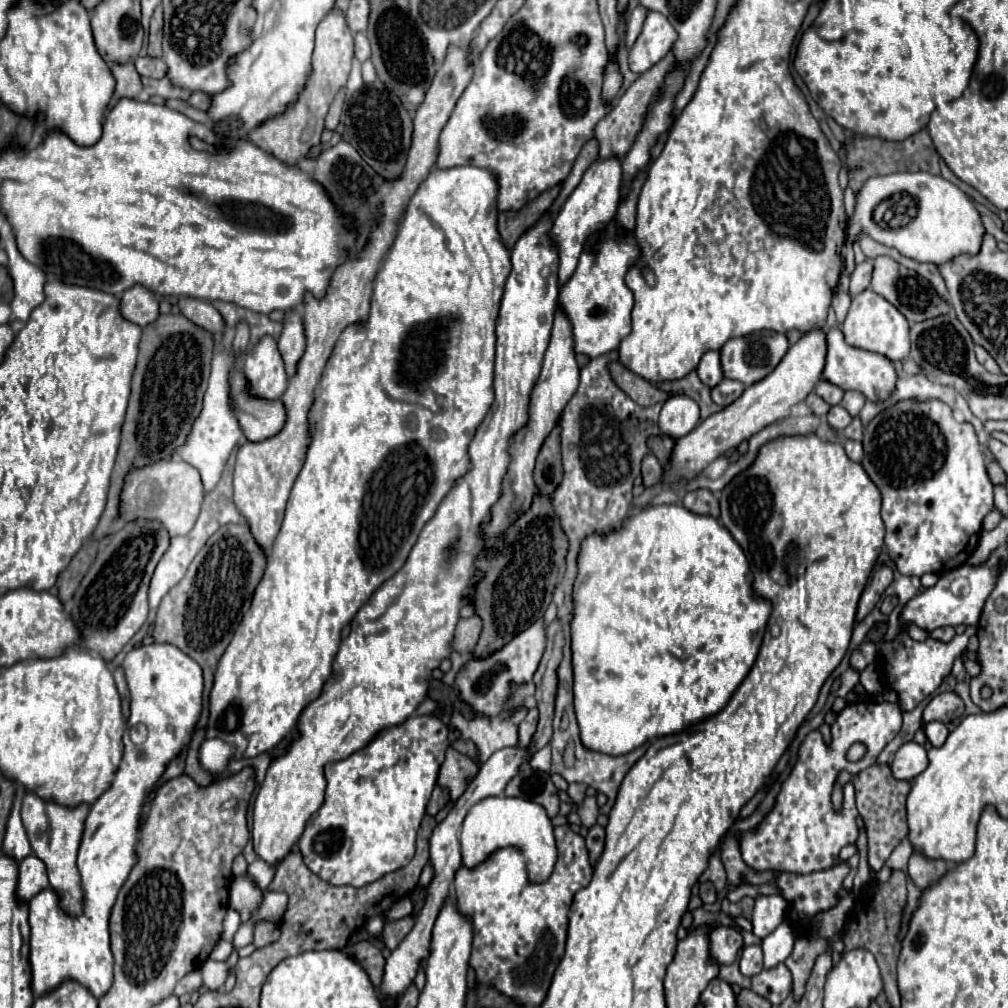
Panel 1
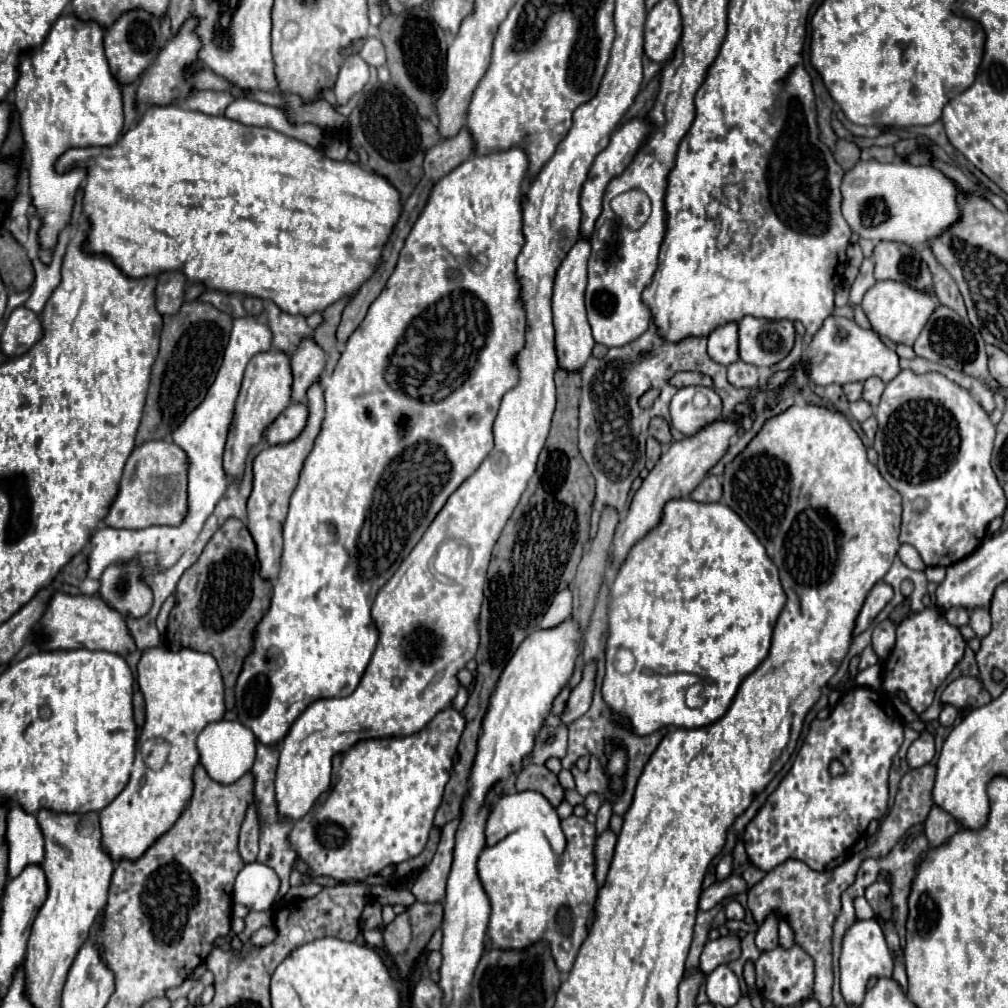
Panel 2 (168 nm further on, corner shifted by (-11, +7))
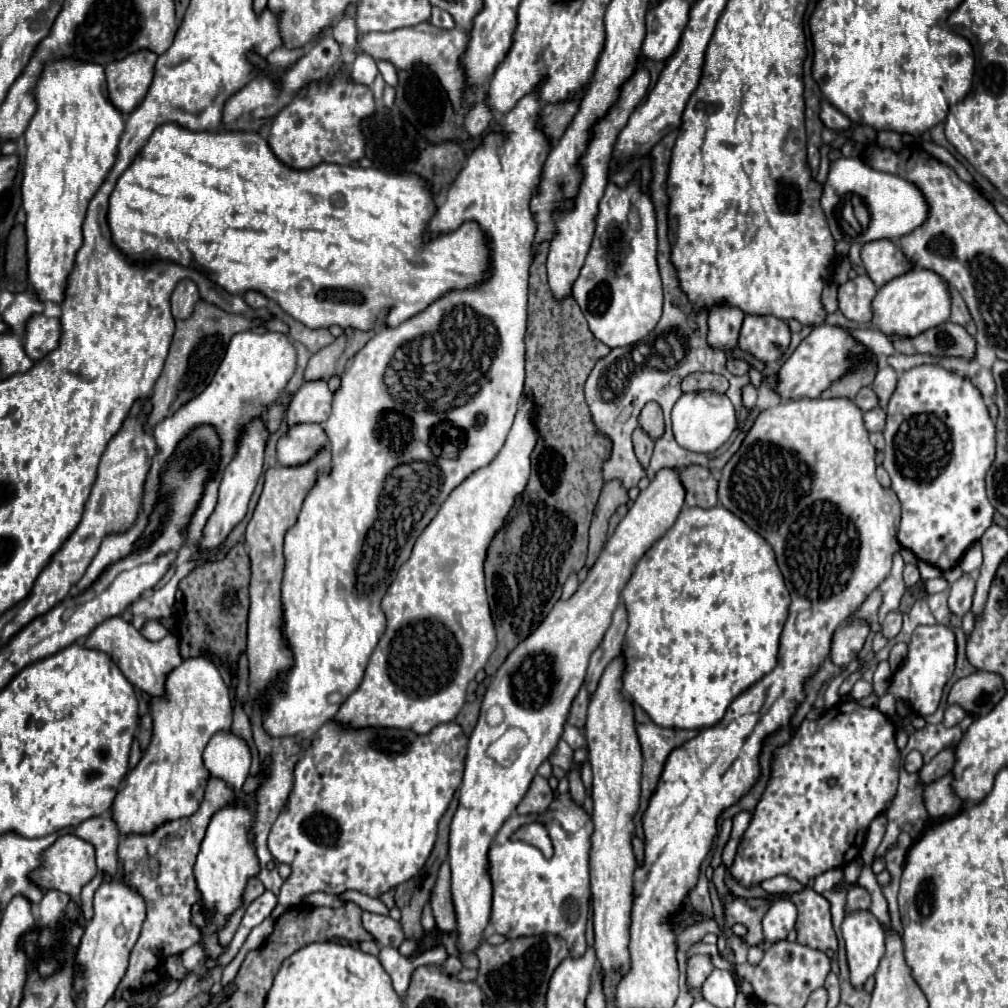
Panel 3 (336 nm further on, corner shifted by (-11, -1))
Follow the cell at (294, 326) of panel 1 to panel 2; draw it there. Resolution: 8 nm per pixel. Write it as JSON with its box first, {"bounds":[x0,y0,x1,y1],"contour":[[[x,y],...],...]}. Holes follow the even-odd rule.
{"bounds":[292,339,324,403],"contour":[[[304,339],[298,351],[292,355],[292,401],[306,403],[306,393],[312,383],[322,379],[324,373],[324,351],[310,339]]]}

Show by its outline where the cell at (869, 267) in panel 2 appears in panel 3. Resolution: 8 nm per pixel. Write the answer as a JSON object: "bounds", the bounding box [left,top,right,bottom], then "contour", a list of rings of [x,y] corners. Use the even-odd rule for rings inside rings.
{"bounds":[838,275,878,323],"contour":[[[858,275],[856,279],[850,279],[848,283],[840,285],[838,301],[844,317],[858,323],[868,323],[872,319],[870,301],[876,295],[876,291],[878,289],[868,275]]]}

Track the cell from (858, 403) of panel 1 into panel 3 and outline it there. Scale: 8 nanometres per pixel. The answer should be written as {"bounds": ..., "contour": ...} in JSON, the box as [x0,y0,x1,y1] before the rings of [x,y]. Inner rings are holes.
{"bounds":[872,365,896,407],"contour":[[[882,365],[880,369],[878,369],[878,373],[876,373],[876,377],[874,377],[874,381],[872,381],[872,391],[878,395],[878,405],[880,407],[886,407],[888,405],[888,401],[890,401],[890,397],[892,397],[892,393],[894,393],[894,389],[896,389],[896,371],[892,369],[892,367],[888,367],[888,365]]]}

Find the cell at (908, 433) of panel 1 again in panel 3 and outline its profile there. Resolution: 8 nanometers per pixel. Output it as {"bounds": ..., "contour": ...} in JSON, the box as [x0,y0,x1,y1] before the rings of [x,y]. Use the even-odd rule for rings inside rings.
{"bounds":[884,365,996,571],"contour":[[[920,365],[898,377],[896,391],[886,409],[884,427],[884,469],[890,475],[892,489],[902,503],[902,521],[898,541],[918,559],[934,565],[940,571],[954,569],[964,553],[992,525],[994,507],[986,497],[984,477],[994,461],[996,439],[994,421],[980,397],[980,391],[964,377],[940,369],[938,365]]]}

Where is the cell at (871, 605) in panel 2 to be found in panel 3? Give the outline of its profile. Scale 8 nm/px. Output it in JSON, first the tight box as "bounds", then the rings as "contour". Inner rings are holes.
{"bounds":[830,617,870,667],"contour":[[[852,617],[850,623],[840,625],[832,637],[832,651],[830,651],[830,659],[840,665],[846,667],[850,661],[856,659],[858,651],[864,647],[864,641],[870,633],[870,627],[864,619],[860,617]]]}

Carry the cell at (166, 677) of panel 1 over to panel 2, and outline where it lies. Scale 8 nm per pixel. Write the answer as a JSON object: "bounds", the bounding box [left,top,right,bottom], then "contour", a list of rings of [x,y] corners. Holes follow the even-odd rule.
{"bounds":[100,647,226,861],"contour":[[[162,647],[148,649],[138,663],[138,685],[146,701],[146,723],[138,739],[130,781],[122,793],[100,811],[102,843],[114,861],[138,859],[176,823],[194,789],[192,773],[200,759],[196,739],[208,723],[220,721],[226,713],[222,675],[210,653],[192,649],[170,651]],[[152,747],[154,751],[166,751],[166,759],[158,767],[150,759]]]}

